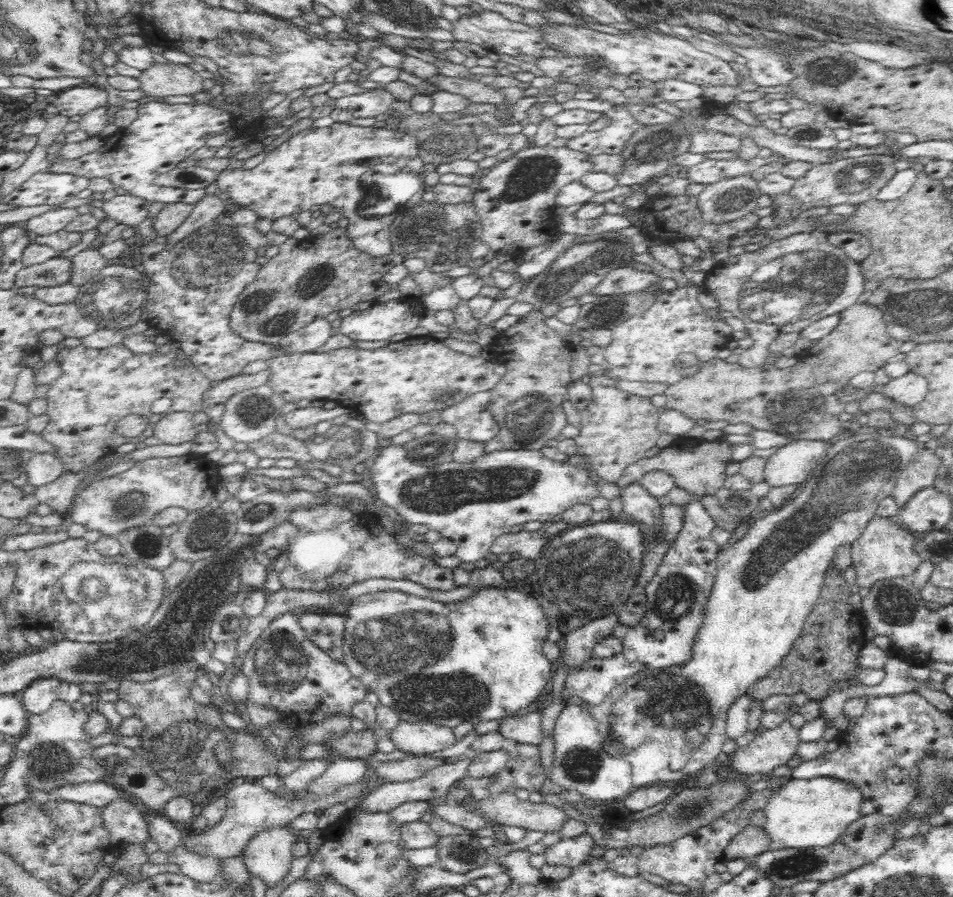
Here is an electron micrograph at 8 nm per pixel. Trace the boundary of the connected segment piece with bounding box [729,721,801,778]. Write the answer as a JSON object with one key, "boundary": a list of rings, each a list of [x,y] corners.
{"boundary":[[[789,721],[774,729],[761,730],[750,742],[744,742],[731,756],[730,767],[737,773],[769,777],[774,768],[784,766],[797,754],[799,730]]]}

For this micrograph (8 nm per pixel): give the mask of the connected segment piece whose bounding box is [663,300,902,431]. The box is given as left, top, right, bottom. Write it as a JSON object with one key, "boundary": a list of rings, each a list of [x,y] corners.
{"boundary":[[[861,300],[840,313],[840,323],[830,334],[819,340],[818,350],[814,355],[806,356],[802,360],[797,361],[793,366],[783,370],[779,370],[769,363],[760,365],[760,368],[743,368],[738,362],[728,363],[723,359],[714,357],[707,363],[699,364],[700,370],[694,376],[684,378],[678,384],[667,388],[663,393],[666,396],[664,409],[677,410],[684,414],[684,416],[696,421],[702,418],[709,422],[726,420],[728,424],[748,424],[748,426],[752,426],[756,430],[770,431],[772,424],[766,418],[766,408],[768,408],[768,400],[770,398],[774,398],[774,396],[778,396],[782,392],[788,392],[788,390],[816,388],[822,394],[822,398],[824,398],[824,408],[826,408],[828,416],[844,414],[848,399],[843,393],[843,388],[849,385],[849,380],[865,371],[870,373],[882,372],[888,360],[899,353],[902,342],[888,335],[886,329],[883,313],[878,308],[865,304]]]}

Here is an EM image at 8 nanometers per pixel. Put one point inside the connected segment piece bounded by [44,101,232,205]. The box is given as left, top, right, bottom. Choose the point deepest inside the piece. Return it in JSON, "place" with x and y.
{"place":[163,134]}

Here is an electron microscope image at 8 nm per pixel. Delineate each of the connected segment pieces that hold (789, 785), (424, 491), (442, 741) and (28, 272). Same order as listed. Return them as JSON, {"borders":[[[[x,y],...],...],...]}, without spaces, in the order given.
{"borders":[[[[817,777],[811,780],[790,779],[784,786],[777,789],[770,798],[768,805],[763,808],[765,824],[762,829],[767,838],[776,848],[806,849],[823,848],[834,842],[861,815],[859,808],[862,804],[862,793],[848,783],[827,777]]],[[[456,438],[450,439],[444,446],[426,444],[420,448],[420,455],[428,456],[440,452],[438,456],[428,456],[434,460],[408,460],[408,456],[396,454],[397,446],[388,446],[382,450],[380,458],[368,464],[378,504],[394,508],[407,526],[422,524],[430,531],[438,531],[444,538],[456,544],[456,557],[461,562],[476,562],[486,558],[492,543],[503,534],[510,533],[512,526],[524,525],[524,522],[538,521],[552,522],[556,514],[572,508],[575,504],[586,504],[592,498],[599,496],[599,492],[592,479],[579,468],[568,465],[567,461],[554,462],[542,455],[540,450],[498,450],[498,452],[485,452],[484,456],[476,458],[468,464],[452,462],[452,452],[456,448]]],[[[401,720],[389,736],[396,750],[412,754],[413,757],[440,752],[456,744],[452,728],[430,722],[410,723]]],[[[54,257],[46,262],[22,268],[15,280],[15,287],[50,288],[71,282],[72,260]]]]}

